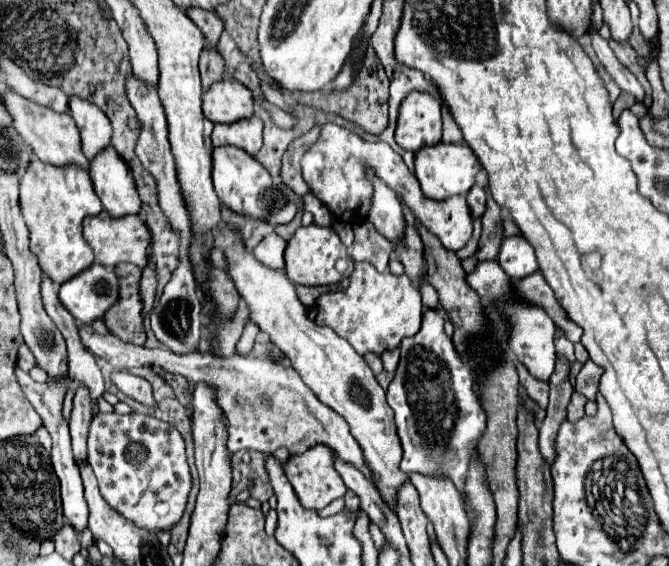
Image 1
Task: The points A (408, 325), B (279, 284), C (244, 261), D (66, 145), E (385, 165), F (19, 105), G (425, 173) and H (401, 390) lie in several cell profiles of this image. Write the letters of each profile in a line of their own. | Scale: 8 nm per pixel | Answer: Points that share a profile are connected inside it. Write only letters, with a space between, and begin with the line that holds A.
A
B C
D F
E
G
H

